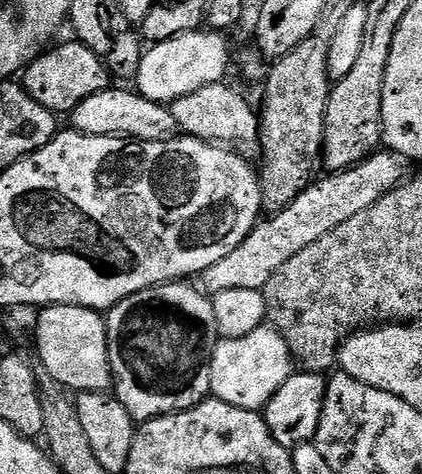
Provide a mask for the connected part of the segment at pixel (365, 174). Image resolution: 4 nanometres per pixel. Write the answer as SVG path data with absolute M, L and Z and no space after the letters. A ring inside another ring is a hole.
M378 152L362 162L361 165L354 166L352 170L334 176L325 176L329 178L323 179L324 177L322 177L320 180L314 181L313 185L302 192L286 210L274 213L272 215L274 218L266 217L258 222L257 227L249 233L249 238L243 240L243 244L239 244L239 248L235 248L235 252L223 256L223 260L219 260L219 264L211 264L211 268L204 270L199 276L200 285L210 295L231 292L233 288L251 288L252 290L264 291L265 285L271 280L271 276L275 276L275 272L279 272L279 268L283 268L283 264L287 264L287 260L291 260L293 256L303 252L303 248L315 244L315 240L327 236L327 232L339 228L339 224L347 224L347 220L351 220L351 216L359 216L359 212L371 208L383 196L387 196L402 182L406 181L405 166L406 163L396 154Z

